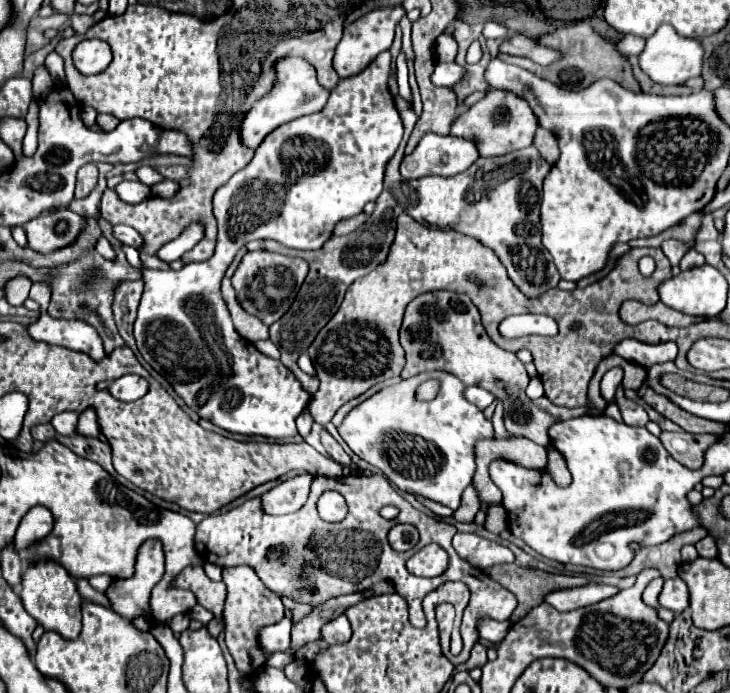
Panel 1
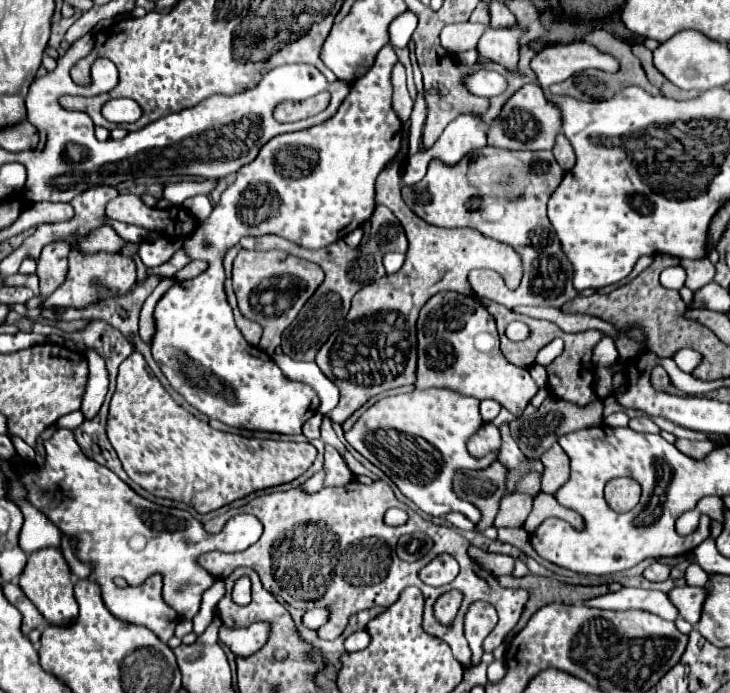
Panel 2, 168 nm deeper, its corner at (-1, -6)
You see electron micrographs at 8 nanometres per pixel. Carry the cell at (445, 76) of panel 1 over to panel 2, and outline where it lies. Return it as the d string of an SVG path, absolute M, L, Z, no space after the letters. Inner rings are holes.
M479 71L467 79L467 85L479 97L495 97L507 89L507 79L497 71Z

